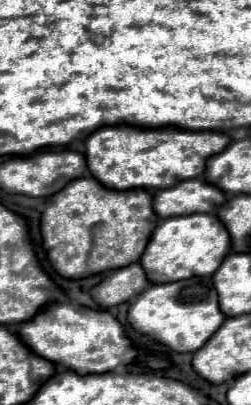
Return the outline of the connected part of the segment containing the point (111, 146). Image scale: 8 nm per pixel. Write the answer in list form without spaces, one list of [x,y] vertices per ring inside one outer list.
[[[108,126],[88,136],[86,160],[94,178],[100,180],[106,188],[162,190],[172,188],[182,180],[204,176],[208,158],[220,154],[220,150],[224,150],[228,144],[230,138],[226,134],[210,130],[200,132],[176,130],[176,128],[140,130],[138,126]]]

